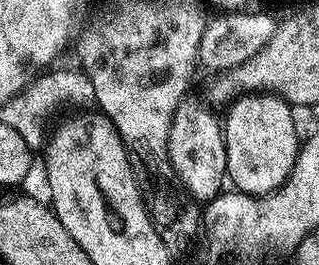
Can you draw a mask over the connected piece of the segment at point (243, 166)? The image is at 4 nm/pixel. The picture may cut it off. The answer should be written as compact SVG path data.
M244 94L226 109L223 141L227 151L227 180L251 196L276 192L289 178L301 147L292 105L279 96Z

